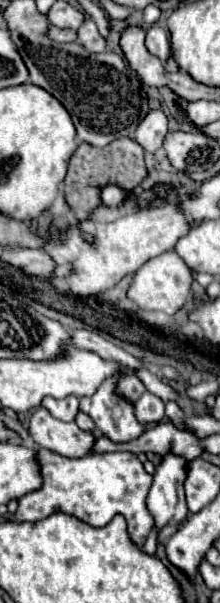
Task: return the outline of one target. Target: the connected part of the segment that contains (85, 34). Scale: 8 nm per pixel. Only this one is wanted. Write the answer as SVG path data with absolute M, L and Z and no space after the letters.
M86 17L84 23L80 25L80 29L78 29L78 41L80 41L90 53L100 53L100 51L106 49L106 43L104 43L104 39L100 37L100 33L98 33L98 29L96 29L96 23L94 23L90 17Z

